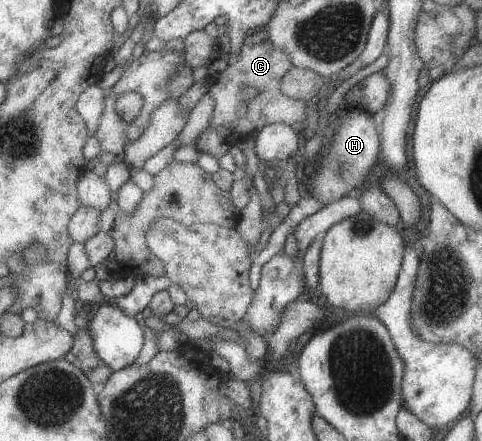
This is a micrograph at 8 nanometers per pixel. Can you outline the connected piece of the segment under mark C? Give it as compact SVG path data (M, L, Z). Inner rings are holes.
M265 30L247 35L242 42L237 62L228 64L224 70L216 73L208 86L208 95L214 102L213 114L210 118L211 128L225 138L227 144L243 136L251 138L256 131L273 123L286 124L302 138L306 127L306 102L286 97L278 88L282 75L291 67L292 64L286 54L269 42ZM246 87L254 88L256 95L245 104L247 114L240 117L237 116L236 108L242 104L241 94Z

